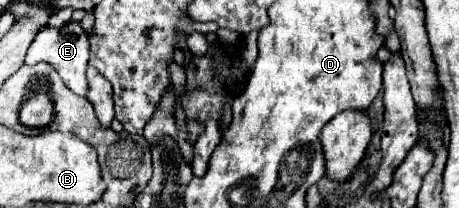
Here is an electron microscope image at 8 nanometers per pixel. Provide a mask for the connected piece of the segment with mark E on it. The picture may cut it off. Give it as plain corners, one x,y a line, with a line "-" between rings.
64,24
60,30
44,28
40,34
36,34
34,42
30,44
26,52
26,64
36,64
36,62
50,64
74,94
84,96
88,90
88,82
84,80
84,70
88,66
88,46
90,46
88,34
80,28
80,24

